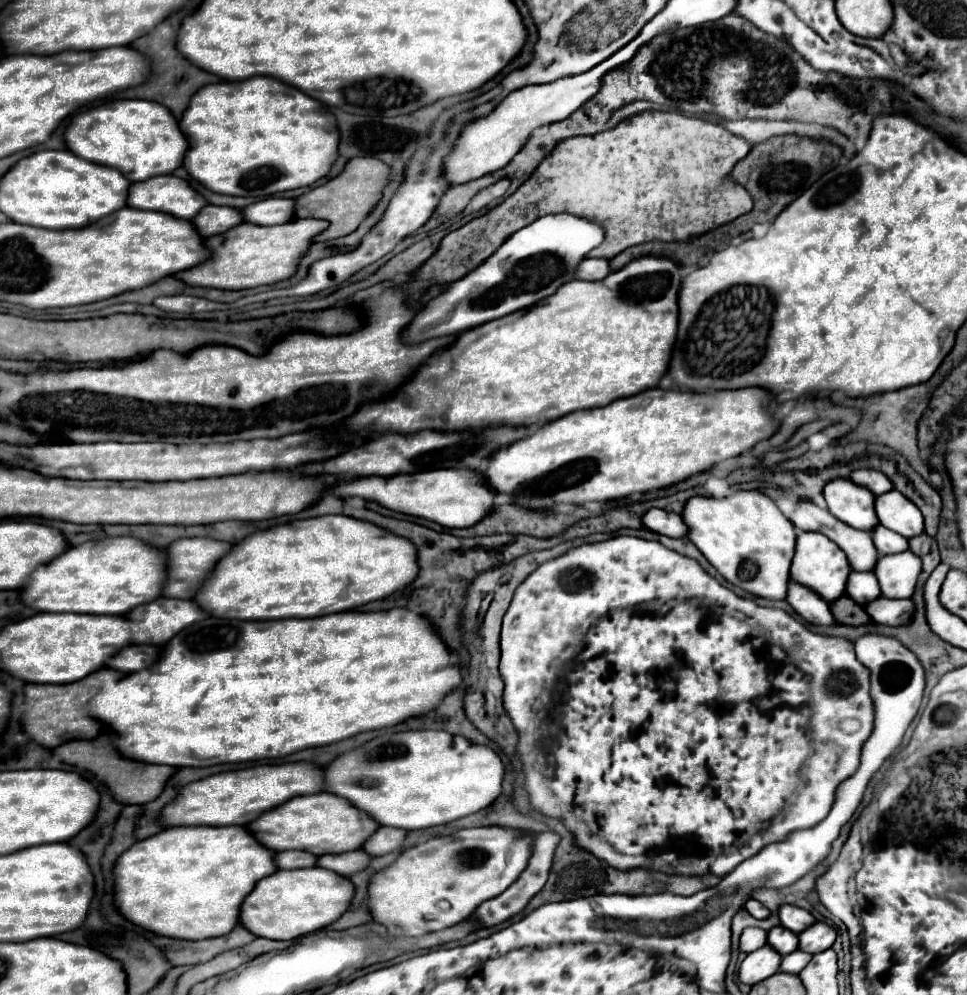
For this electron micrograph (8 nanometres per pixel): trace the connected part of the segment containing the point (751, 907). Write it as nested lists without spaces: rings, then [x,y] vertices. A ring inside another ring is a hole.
[[[750,899],[744,907],[746,907],[748,913],[750,913],[752,917],[756,917],[756,919],[766,919],[766,917],[770,915],[770,911],[768,911],[760,901],[756,901],[756,899]]]

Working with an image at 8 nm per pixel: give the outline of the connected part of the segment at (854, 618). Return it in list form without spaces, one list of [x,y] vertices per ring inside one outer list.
[[[842,595],[834,603],[830,603],[830,613],[838,623],[844,623],[844,625],[862,625],[870,621],[862,605],[854,603],[848,595]]]

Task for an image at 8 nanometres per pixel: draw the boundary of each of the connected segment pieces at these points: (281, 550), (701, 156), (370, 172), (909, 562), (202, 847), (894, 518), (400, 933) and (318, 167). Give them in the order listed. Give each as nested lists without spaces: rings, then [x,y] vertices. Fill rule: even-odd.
[[[322,515],[314,519],[294,519],[246,535],[230,547],[230,555],[218,563],[218,571],[210,575],[210,583],[206,583],[198,595],[208,595],[206,611],[210,611],[210,617],[218,619],[270,621],[282,617],[320,617],[326,613],[350,611],[382,599],[406,587],[416,575],[416,551],[408,539],[400,539],[390,531],[346,515]]]
[[[644,111],[598,135],[578,135],[564,139],[538,165],[534,175],[504,203],[490,209],[486,215],[472,219],[464,227],[448,233],[432,259],[428,259],[404,287],[408,287],[412,299],[416,299],[430,285],[454,283],[462,279],[482,261],[486,261],[512,233],[526,227],[530,219],[538,219],[548,213],[572,213],[578,217],[598,219],[598,223],[604,225],[606,239],[600,247],[594,249],[594,253],[590,253],[590,257],[610,259],[620,251],[644,241],[684,241],[694,235],[702,235],[718,225],[734,221],[752,209],[750,193],[730,179],[734,165],[744,159],[750,149],[752,145],[746,143],[746,139],[732,135],[722,125],[672,111]]]
[[[370,157],[350,159],[340,175],[336,175],[334,179],[326,181],[320,187],[310,189],[308,193],[304,193],[296,199],[294,217],[298,217],[298,219],[314,217],[314,219],[324,219],[330,223],[328,229],[324,229],[312,241],[328,241],[328,239],[348,235],[366,219],[368,211],[378,203],[382,189],[388,185],[388,181],[390,181],[390,169],[384,163],[380,163],[378,159],[370,159]]]
[[[902,551],[898,555],[880,555],[878,565],[874,567],[882,597],[888,599],[910,599],[920,571],[922,561],[912,551]]]
[[[172,827],[124,851],[114,867],[114,903],[130,923],[160,937],[202,941],[222,937],[238,925],[238,913],[244,897],[254,885],[276,871],[274,851],[262,847],[246,827]]]
[[[896,489],[888,491],[886,495],[878,495],[874,509],[880,525],[900,533],[906,539],[924,533],[924,519],[920,509]]]
[[[476,827],[476,829],[460,829],[446,837],[432,837],[426,843],[404,849],[394,863],[376,871],[370,877],[366,907],[372,919],[388,929],[394,937],[418,937],[430,931],[440,931],[460,921],[468,919],[470,913],[490,897],[506,891],[518,875],[526,869],[532,845],[528,833],[516,833],[512,837],[512,829],[504,827]]]
[[[252,77],[234,83],[222,81],[198,89],[182,113],[180,127],[188,139],[186,171],[206,189],[222,195],[268,197],[288,189],[308,187],[326,177],[338,157],[340,133],[334,115],[316,99],[274,77]]]

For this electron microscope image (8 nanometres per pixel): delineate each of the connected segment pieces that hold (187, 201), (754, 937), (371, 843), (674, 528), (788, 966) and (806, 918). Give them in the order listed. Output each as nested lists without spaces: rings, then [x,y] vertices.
[[[158,175],[154,179],[146,179],[146,183],[132,183],[126,203],[134,209],[160,211],[178,219],[192,219],[206,205],[206,199],[192,191],[182,179],[174,175]]]
[[[758,927],[744,929],[744,933],[740,937],[740,951],[752,953],[752,951],[764,947],[764,945],[766,945],[766,931],[762,931]]]
[[[378,827],[368,839],[366,843],[360,847],[362,851],[366,851],[368,855],[376,857],[376,855],[386,855],[394,849],[400,849],[404,843],[406,831],[396,829],[396,827]]]
[[[650,509],[644,513],[642,523],[646,529],[666,535],[666,537],[686,537],[688,529],[678,513],[668,513],[662,509]]]
[[[796,949],[794,953],[790,953],[790,955],[782,957],[780,971],[782,971],[782,973],[792,973],[792,975],[798,975],[798,973],[806,967],[806,963],[808,963],[810,959],[812,959],[812,955],[810,955],[810,953],[804,953],[804,951]]]
[[[782,905],[780,907],[780,921],[786,929],[790,929],[794,933],[800,933],[800,931],[808,929],[812,923],[816,923],[816,919],[806,909],[800,909],[794,905]]]

